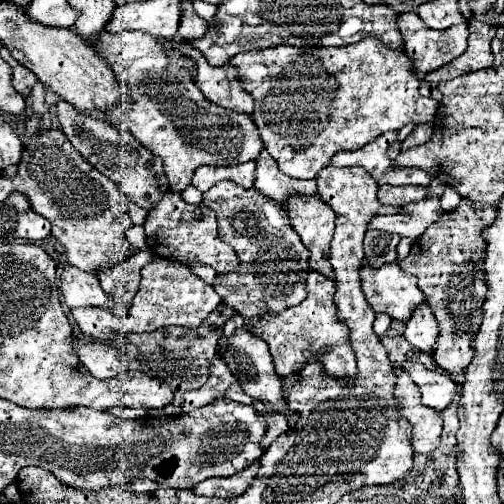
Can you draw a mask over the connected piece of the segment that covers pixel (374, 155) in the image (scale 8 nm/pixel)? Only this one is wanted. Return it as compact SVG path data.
M397 132L380 135L378 141L368 143L362 151L342 151L332 157L330 165L362 165L379 185L418 185L428 187L434 177L422 169L394 169L387 156L388 145L396 140Z

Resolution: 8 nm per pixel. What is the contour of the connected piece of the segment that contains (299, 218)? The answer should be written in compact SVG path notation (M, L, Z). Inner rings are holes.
M292 195L286 199L284 209L290 217L292 229L300 235L302 243L310 251L310 267L324 277L334 277L330 265L330 239L334 235L334 211L318 195L312 199L300 199Z

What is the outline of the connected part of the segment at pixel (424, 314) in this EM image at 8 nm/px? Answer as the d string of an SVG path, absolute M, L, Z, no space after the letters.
M422 303L422 307L416 307L414 315L406 321L404 337L412 347L426 353L432 351L438 337L438 325L426 303Z

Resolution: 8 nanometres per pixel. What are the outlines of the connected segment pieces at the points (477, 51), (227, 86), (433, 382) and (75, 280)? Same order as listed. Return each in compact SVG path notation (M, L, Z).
M472 19L470 25L486 25L486 27L474 27L470 31L470 47L458 59L446 63L446 67L440 67L438 71L428 73L426 81L442 83L442 81L450 81L450 79L456 79L460 75L472 73L472 71L492 67L494 55L492 55L490 43L496 35L496 27L490 23L484 23L484 21L478 21L478 19Z
M162 41L162 43L166 49L178 49L182 55L196 61L194 81L210 103L216 103L226 109L234 109L238 113L252 115L254 99L250 99L250 95L240 87L236 69L230 63L222 67L212 67L206 63L200 51L196 51L188 43L176 43L176 41Z
M406 361L402 365L404 371L408 371L408 375L412 377L412 381L420 387L422 393L422 405L426 407L434 407L438 409L446 409L454 397L454 389L456 383L446 375L446 373L438 373L438 371L430 371L420 363L414 361Z
M66 265L62 271L62 295L66 305L72 307L106 307L112 309L114 301L102 291L94 273Z

